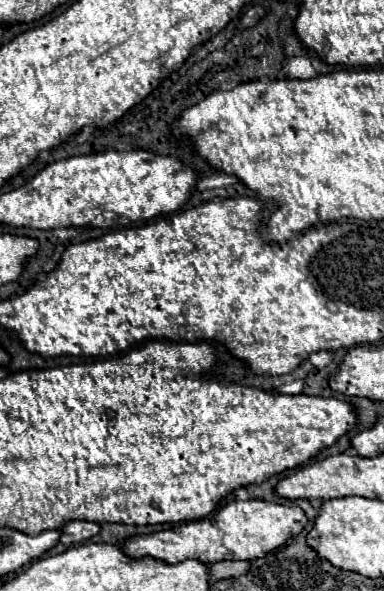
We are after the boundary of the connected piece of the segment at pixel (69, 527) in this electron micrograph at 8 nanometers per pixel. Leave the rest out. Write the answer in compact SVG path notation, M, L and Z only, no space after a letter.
M69 521L65 523L59 531L61 531L61 537L59 541L63 545L77 545L77 543L83 543L87 539L91 539L93 535L99 533L99 523L89 523L89 521Z

